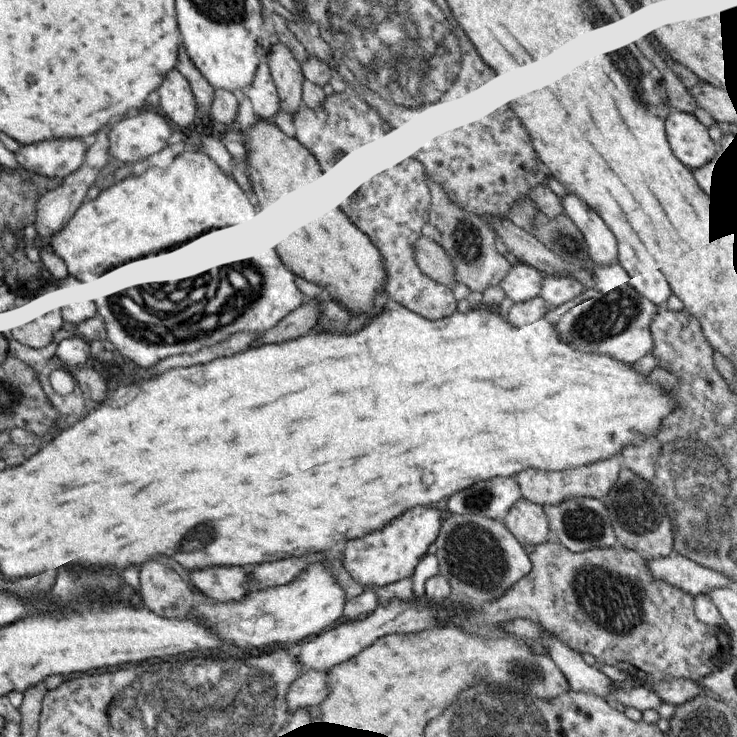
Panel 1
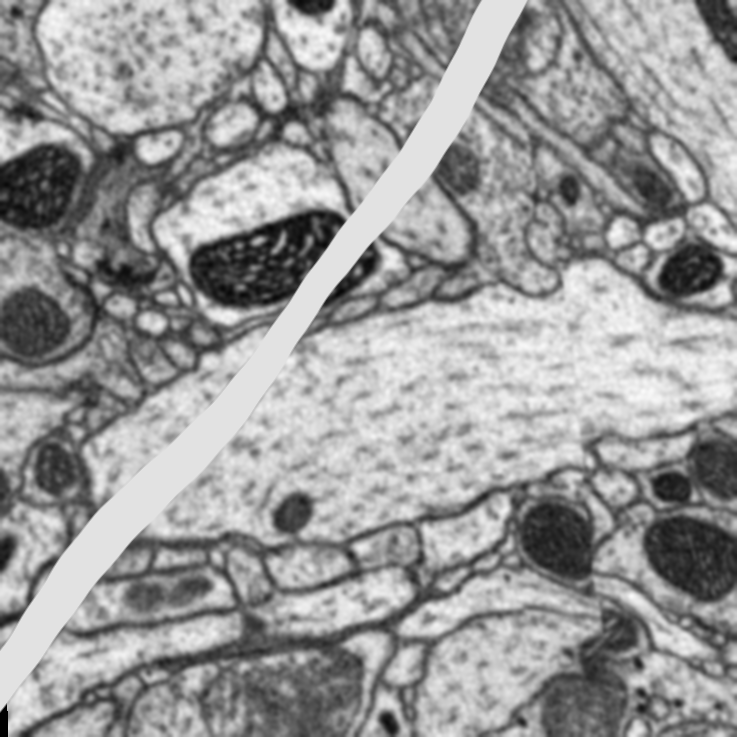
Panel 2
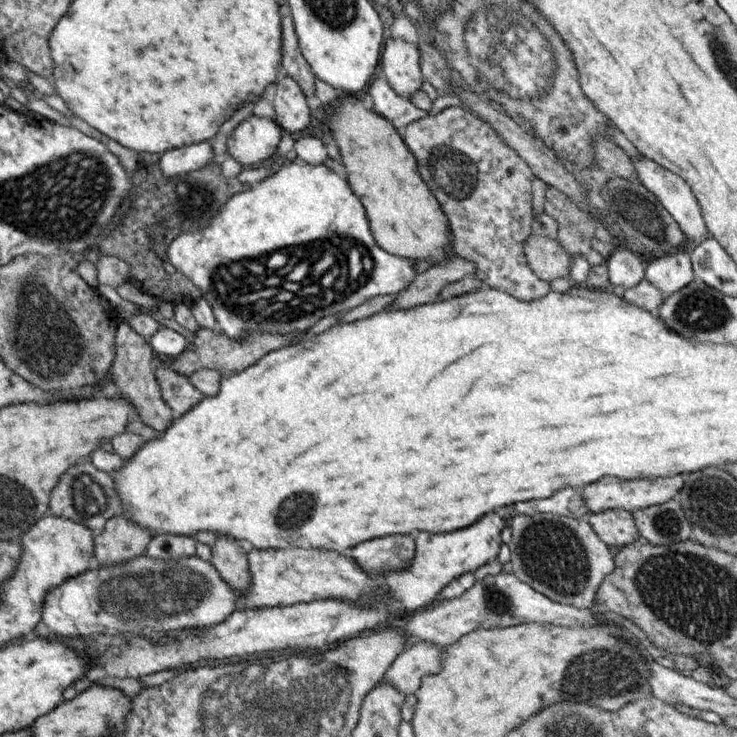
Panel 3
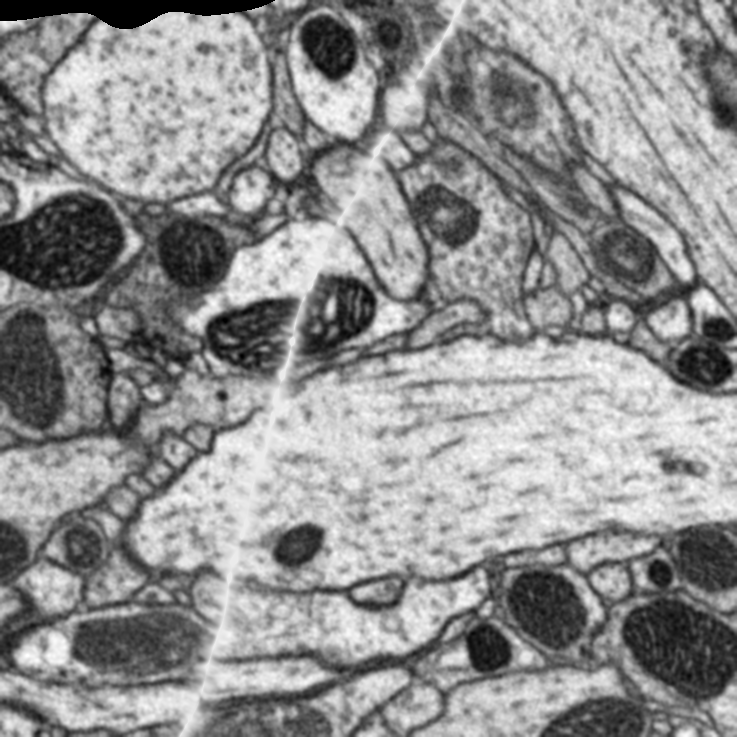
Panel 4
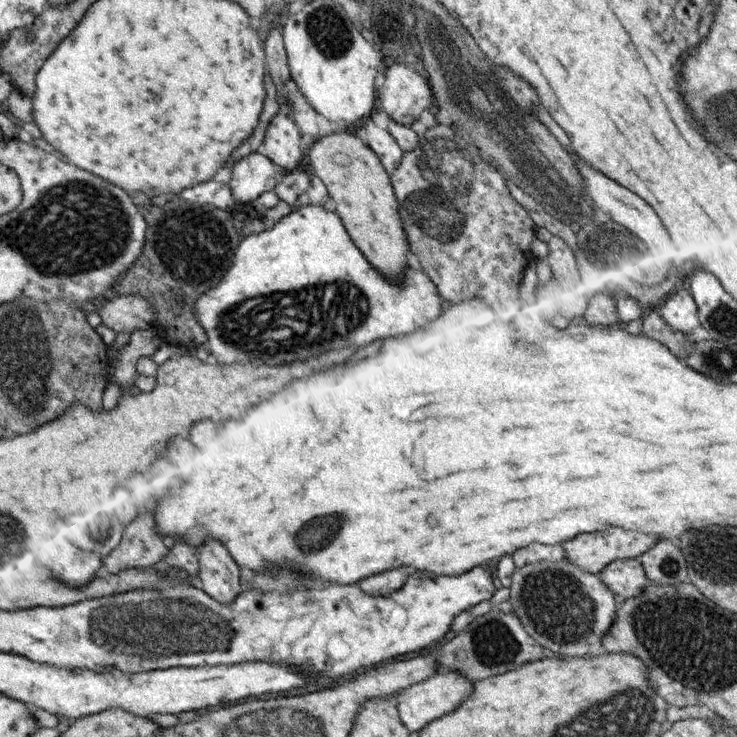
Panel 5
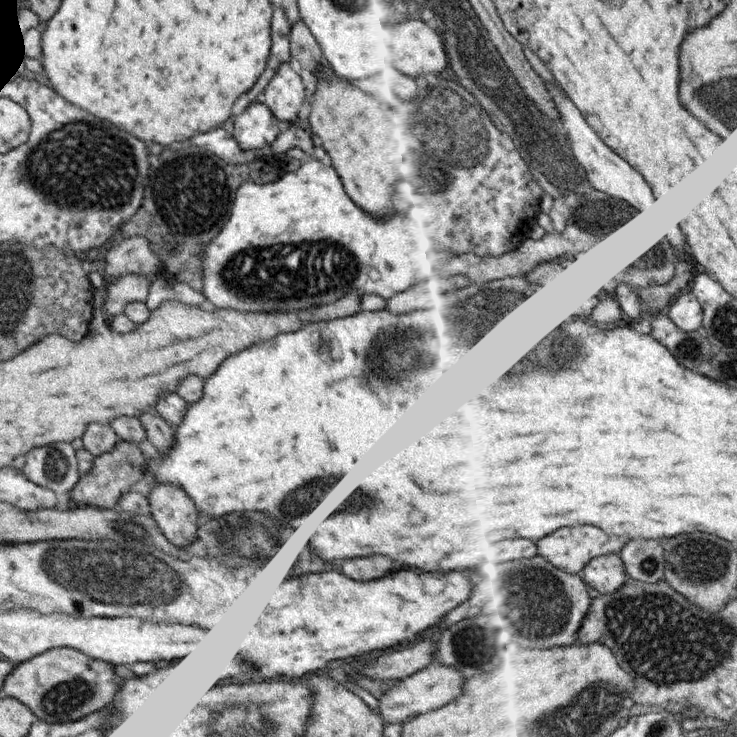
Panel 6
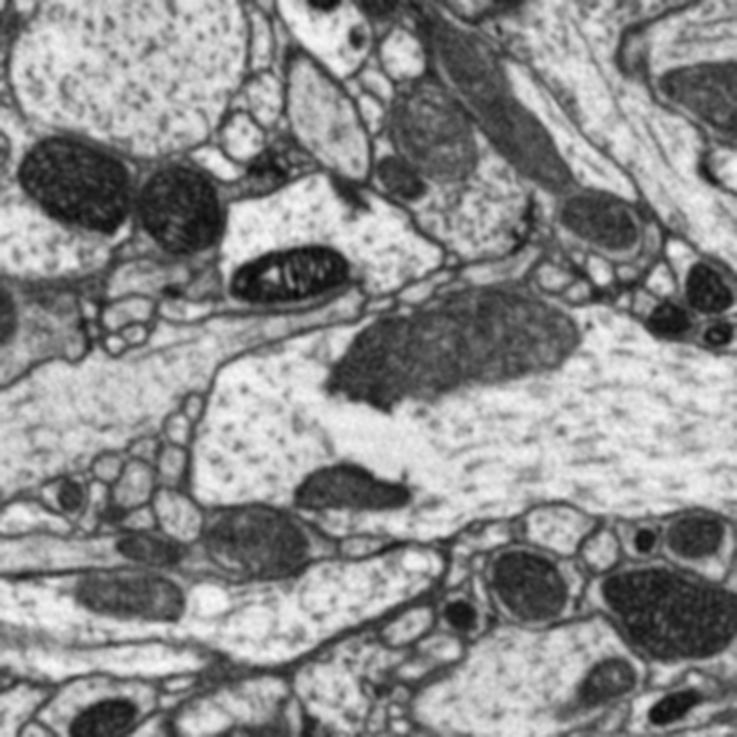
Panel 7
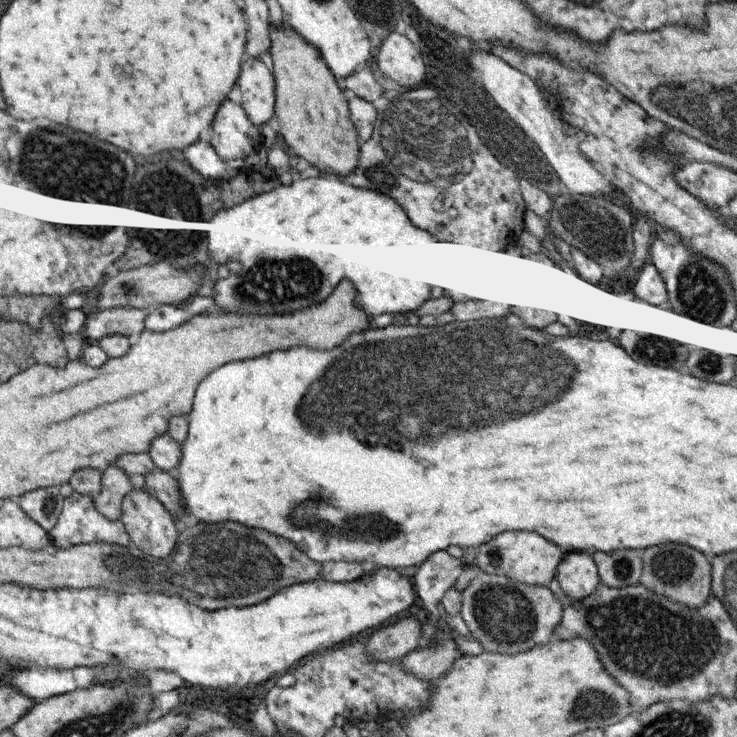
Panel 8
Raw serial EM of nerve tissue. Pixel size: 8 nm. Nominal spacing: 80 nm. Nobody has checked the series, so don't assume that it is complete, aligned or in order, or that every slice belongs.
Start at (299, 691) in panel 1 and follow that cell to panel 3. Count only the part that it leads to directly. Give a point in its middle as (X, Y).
(406, 673)

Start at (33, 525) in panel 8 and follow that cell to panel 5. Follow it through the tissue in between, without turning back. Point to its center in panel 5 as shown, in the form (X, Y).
(64, 561)

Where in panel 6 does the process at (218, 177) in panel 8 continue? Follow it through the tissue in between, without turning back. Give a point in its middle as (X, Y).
(219, 142)

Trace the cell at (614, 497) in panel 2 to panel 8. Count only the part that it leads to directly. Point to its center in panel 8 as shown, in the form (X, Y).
(576, 573)

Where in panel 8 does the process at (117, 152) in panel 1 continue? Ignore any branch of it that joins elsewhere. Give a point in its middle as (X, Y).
(231, 135)

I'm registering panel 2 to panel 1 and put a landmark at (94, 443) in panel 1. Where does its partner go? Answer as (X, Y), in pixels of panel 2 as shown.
(171, 403)

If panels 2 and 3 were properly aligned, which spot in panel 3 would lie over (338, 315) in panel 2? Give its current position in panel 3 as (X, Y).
(332, 322)

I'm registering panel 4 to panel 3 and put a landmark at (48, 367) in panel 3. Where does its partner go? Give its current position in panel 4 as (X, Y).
(35, 415)

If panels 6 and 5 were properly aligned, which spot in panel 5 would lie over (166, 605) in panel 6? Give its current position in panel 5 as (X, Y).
(217, 651)

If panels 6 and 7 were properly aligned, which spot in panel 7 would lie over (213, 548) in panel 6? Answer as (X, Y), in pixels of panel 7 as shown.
(218, 557)

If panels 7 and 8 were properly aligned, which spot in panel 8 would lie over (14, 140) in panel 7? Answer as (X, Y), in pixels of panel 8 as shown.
(5, 127)

